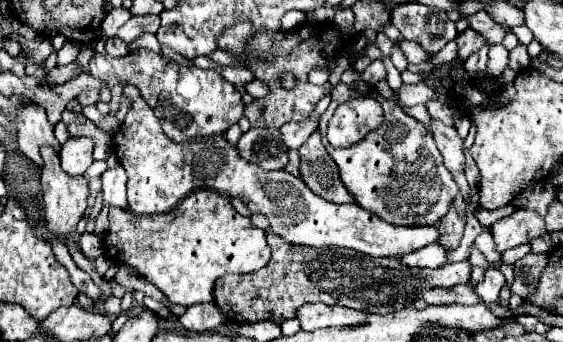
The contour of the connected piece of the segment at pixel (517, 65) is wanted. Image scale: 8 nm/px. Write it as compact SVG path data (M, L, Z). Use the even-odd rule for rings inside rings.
M517 45L511 53L509 53L509 67L515 71L521 71L525 67L529 67L529 53L525 45Z

